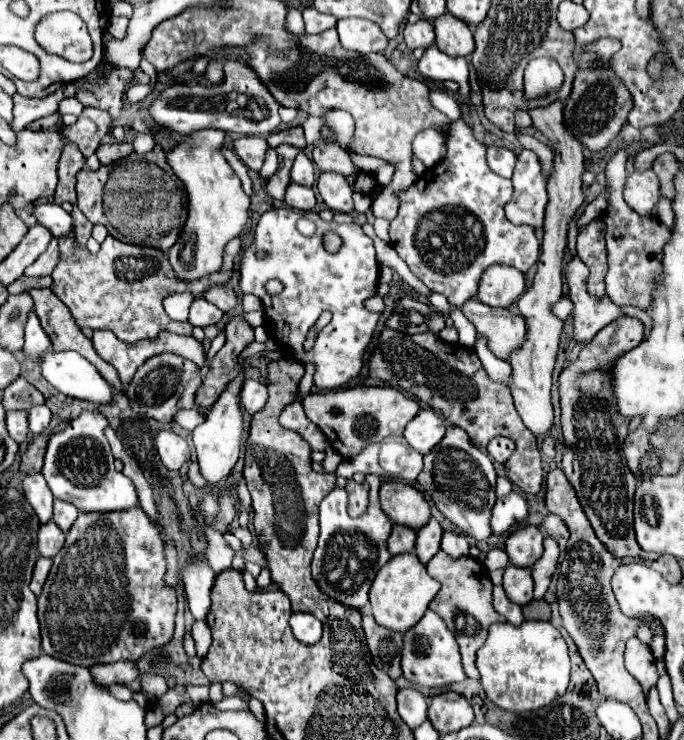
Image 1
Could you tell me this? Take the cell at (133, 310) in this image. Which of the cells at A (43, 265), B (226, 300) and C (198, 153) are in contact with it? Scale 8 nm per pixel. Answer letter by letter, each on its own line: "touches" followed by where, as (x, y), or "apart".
A: touches (58, 257)
B: touches (212, 286)
C: touches (206, 275)

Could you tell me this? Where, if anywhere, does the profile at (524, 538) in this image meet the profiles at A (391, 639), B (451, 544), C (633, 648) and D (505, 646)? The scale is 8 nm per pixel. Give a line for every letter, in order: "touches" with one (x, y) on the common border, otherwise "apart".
A: apart
B: apart
C: apart
D: apart

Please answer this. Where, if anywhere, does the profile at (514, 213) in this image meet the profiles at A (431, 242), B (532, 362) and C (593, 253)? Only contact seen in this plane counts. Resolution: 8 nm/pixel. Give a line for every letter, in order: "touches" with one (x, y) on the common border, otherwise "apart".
A: touches (506, 215)
B: touches (547, 202)
C: apart

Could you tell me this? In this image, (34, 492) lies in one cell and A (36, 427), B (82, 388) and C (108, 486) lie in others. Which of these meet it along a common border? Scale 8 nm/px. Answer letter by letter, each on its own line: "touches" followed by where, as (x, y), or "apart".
A: apart
B: apart
C: touches (47, 485)

